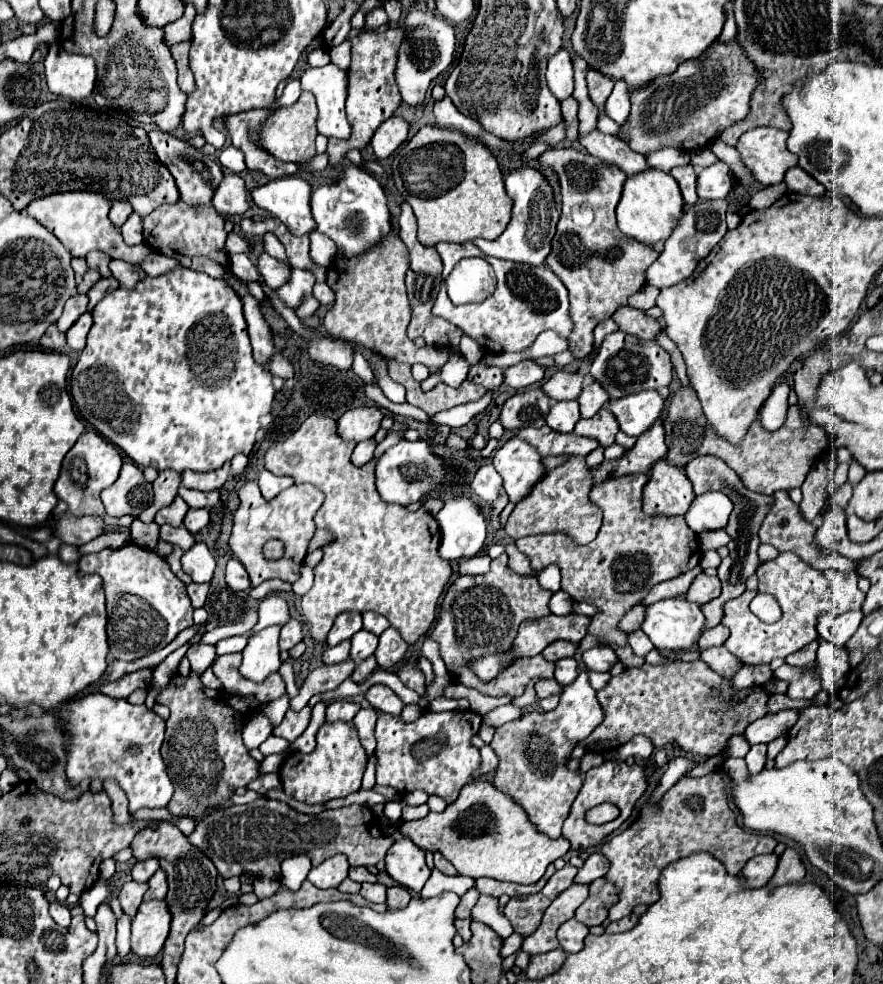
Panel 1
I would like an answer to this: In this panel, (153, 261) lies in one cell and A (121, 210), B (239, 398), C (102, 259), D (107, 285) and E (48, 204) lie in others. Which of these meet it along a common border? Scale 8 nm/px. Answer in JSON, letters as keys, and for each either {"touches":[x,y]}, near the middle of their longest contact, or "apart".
{"A":"apart","B":{"touches":[162,273]},"C":"apart","D":"apart","E":{"touches":[144,257]}}

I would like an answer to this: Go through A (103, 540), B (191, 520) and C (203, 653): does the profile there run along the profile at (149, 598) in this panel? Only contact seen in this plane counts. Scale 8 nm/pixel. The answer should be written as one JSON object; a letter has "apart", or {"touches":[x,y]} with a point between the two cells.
{"A":{"touches":[107,547]},"B":"apart","C":"apart"}

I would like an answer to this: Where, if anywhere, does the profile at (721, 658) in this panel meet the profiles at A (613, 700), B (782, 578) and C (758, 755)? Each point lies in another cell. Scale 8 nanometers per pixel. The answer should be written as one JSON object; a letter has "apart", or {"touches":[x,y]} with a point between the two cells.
{"A":{"touches":[714,669]},"B":{"touches":[734,655]},"C":"apart"}

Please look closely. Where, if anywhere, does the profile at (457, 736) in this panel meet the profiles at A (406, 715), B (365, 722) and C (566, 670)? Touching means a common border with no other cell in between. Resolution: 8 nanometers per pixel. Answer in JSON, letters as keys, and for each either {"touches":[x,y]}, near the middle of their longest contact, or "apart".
{"A":{"touches":[414,719]},"B":{"touches":[375,736]},"C":"apart"}

